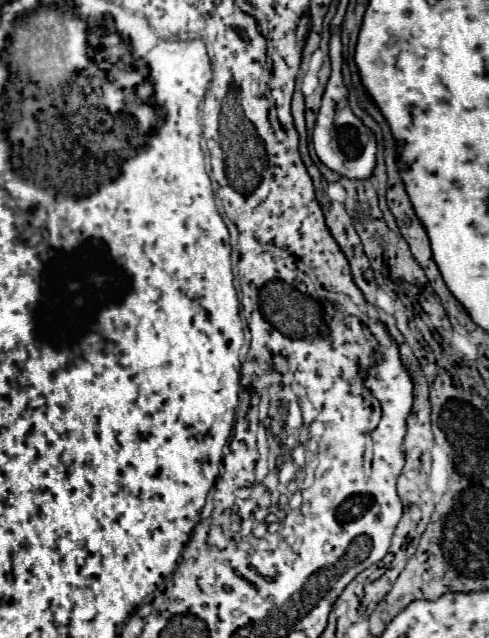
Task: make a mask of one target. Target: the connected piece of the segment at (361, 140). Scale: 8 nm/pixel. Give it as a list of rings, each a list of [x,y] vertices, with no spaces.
[[[329,49],[331,57],[331,77],[323,93],[323,103],[315,121],[313,131],[313,147],[319,161],[331,171],[347,177],[347,179],[365,179],[373,173],[375,167],[375,137],[373,133],[353,115],[347,101],[347,89],[341,77],[341,49]]]

